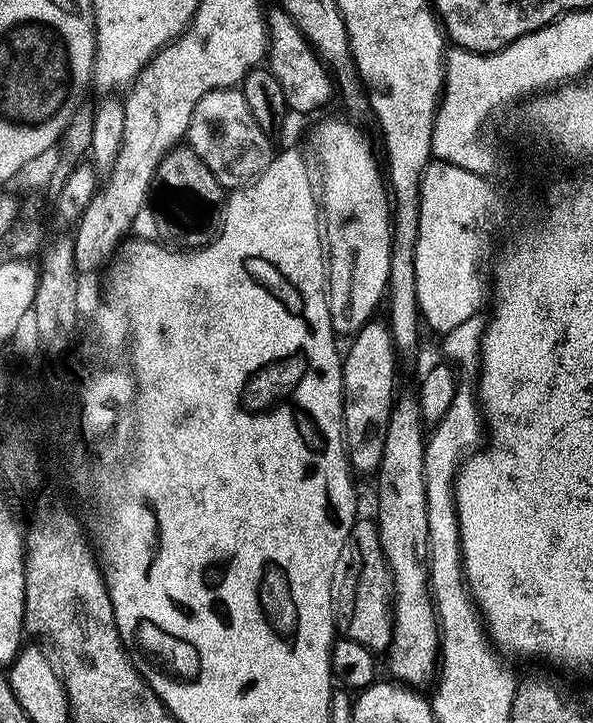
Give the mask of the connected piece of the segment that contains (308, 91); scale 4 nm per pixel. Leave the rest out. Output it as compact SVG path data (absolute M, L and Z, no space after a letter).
M279 6L269 7L266 12L268 21L268 54L266 67L278 78L289 109L295 112L316 112L328 99L334 96L334 81L327 64L312 50L311 44L302 34L300 27L292 21Z

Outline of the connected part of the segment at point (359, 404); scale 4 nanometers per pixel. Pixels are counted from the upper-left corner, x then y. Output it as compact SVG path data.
M373 318L363 324L351 337L348 353L342 356L344 369L344 446L348 449L348 462L353 469L380 466L386 426L390 422L396 392L396 364L398 353L392 345L392 331L387 323Z

